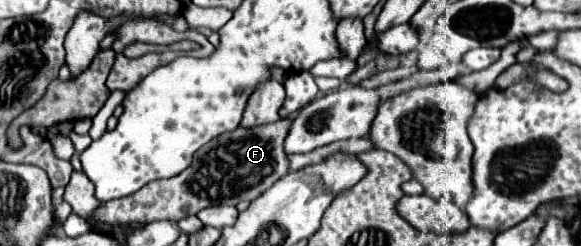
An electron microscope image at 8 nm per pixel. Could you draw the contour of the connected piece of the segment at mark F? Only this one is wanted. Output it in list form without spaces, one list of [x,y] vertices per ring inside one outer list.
[[[279,119],[277,123],[255,127],[239,125],[235,131],[221,133],[205,143],[201,151],[193,155],[193,163],[179,175],[147,183],[123,199],[105,201],[93,211],[91,219],[107,225],[149,223],[153,219],[179,221],[211,205],[237,205],[241,201],[253,201],[289,173],[289,159],[283,147],[291,123],[291,119]]]

